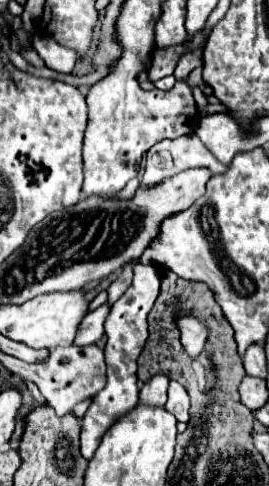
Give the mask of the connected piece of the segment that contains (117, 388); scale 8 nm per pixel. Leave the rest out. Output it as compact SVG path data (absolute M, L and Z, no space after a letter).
M134 265L134 281L126 289L126 293L112 305L112 311L106 319L106 387L92 399L86 415L82 417L82 433L80 433L80 449L84 457L92 457L102 441L102 435L128 411L132 411L138 403L138 387L136 387L136 359L148 339L148 323L146 317L158 297L160 275L152 265Z

